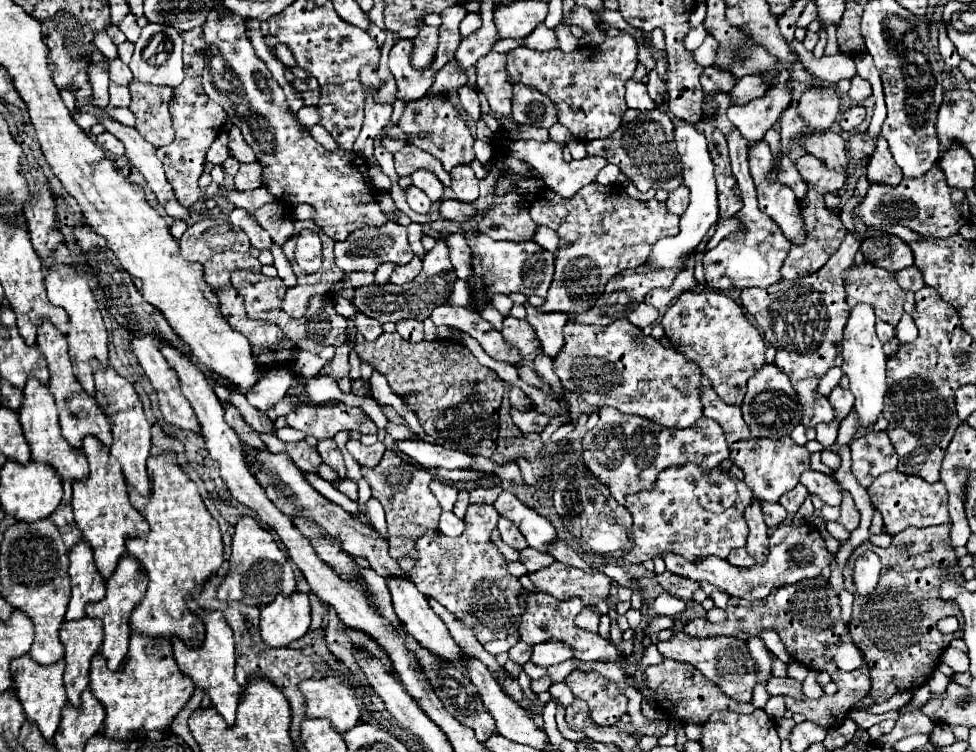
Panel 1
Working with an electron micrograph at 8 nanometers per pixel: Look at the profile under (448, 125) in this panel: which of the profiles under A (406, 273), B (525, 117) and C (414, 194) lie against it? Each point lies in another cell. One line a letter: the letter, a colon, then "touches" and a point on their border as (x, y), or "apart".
A: apart
B: apart
C: apart

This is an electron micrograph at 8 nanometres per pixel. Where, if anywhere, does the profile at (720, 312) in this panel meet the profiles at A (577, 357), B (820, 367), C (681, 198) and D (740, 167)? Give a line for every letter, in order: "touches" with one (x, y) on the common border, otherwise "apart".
A: touches (688, 359)
B: touches (755, 325)
C: apart
D: touches (714, 289)

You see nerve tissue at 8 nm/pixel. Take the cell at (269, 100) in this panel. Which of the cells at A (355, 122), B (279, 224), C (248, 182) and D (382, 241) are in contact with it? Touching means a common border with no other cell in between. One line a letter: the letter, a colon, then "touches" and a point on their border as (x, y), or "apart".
A: touches (345, 148)
B: touches (283, 202)
C: touches (261, 178)
D: touches (365, 229)

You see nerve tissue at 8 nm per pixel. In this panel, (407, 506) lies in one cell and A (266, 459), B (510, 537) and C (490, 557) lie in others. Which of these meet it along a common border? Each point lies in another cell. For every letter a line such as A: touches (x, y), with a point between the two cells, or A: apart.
A: touches (389, 552)
B: apart
C: touches (418, 539)

